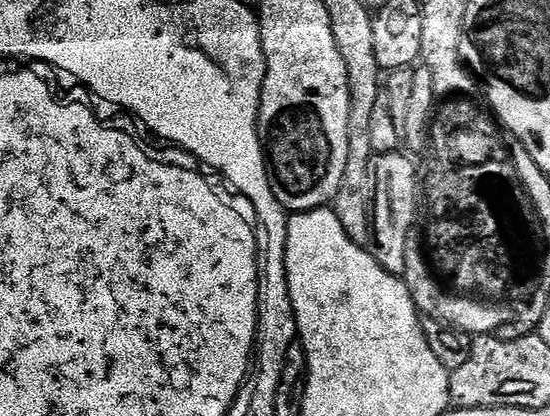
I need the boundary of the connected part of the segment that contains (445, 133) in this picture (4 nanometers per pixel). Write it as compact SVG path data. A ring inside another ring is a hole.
M447 100L444 106L442 103L436 109L431 120L429 146L432 151L435 149L441 161L452 162L452 167L480 168L489 161L504 157L505 134L498 121L486 109L483 111L477 103L467 101L471 100Z

